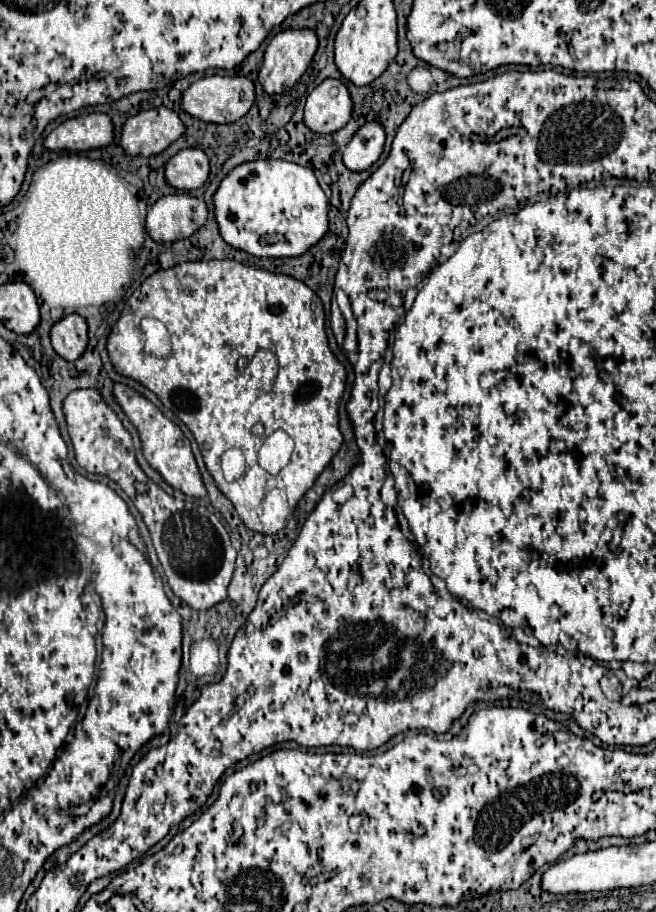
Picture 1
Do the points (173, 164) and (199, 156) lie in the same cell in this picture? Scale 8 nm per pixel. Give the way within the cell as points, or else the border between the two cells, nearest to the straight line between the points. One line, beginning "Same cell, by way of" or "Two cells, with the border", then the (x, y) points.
Same cell, by way of (186, 155)

